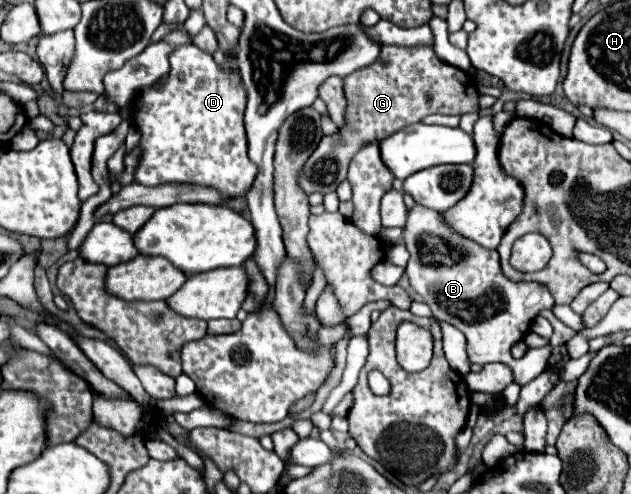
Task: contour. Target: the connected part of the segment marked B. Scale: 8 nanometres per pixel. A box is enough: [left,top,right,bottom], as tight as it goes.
[403,204,555,386]

